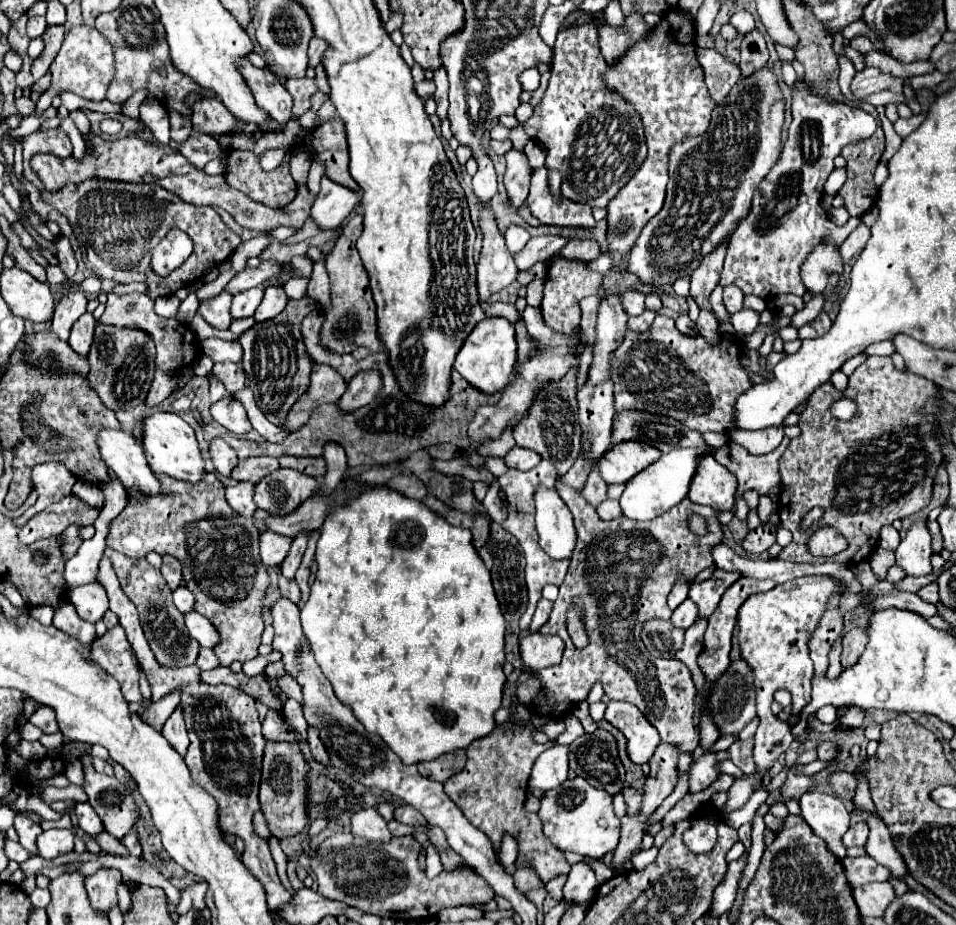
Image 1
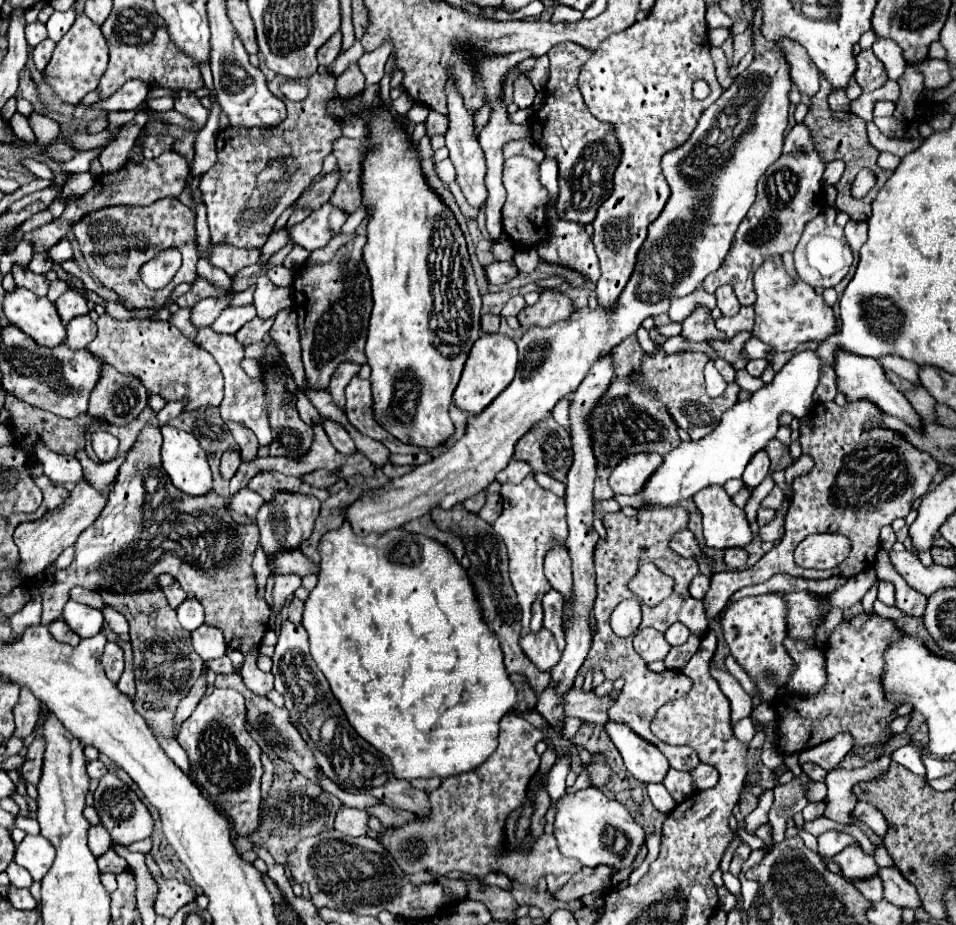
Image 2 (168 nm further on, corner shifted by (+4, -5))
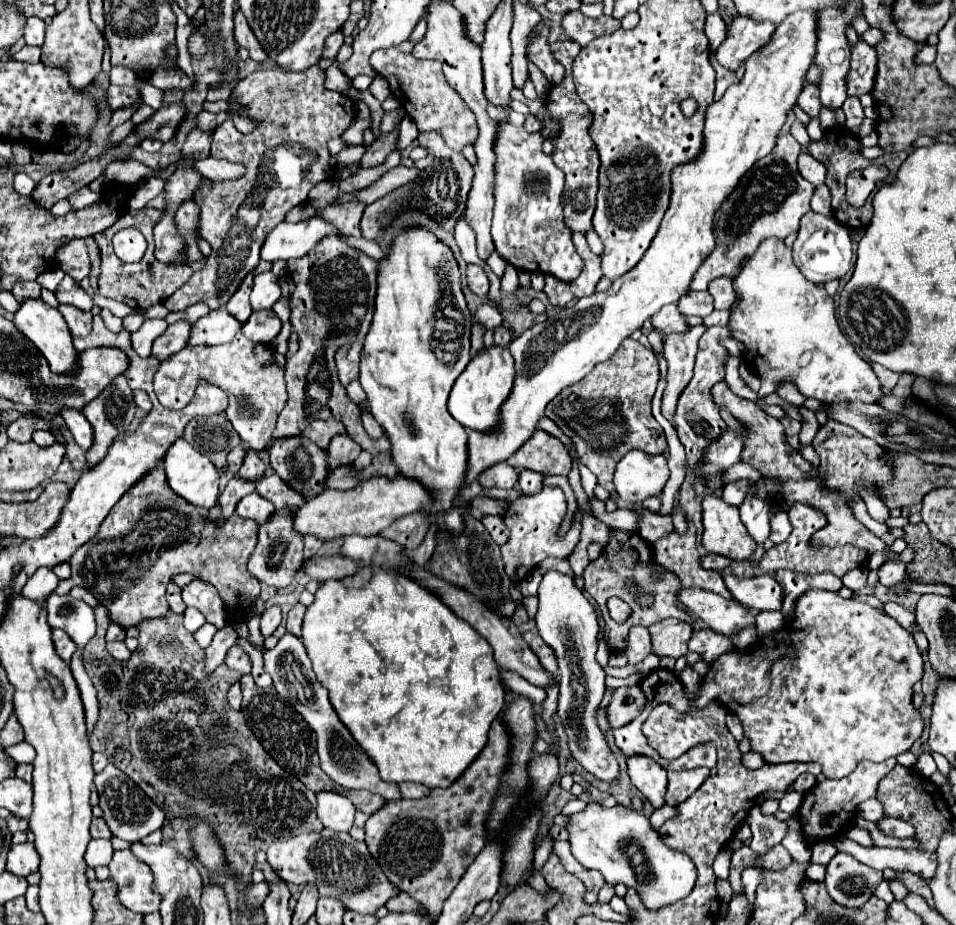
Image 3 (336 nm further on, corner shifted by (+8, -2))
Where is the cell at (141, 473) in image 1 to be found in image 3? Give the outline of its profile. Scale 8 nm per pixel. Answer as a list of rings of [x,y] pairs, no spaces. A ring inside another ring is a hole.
[[[64,409],[62,417],[66,421],[66,427],[72,431],[76,443],[82,449],[90,449],[94,433],[92,433],[92,425],[88,425],[88,419],[80,411],[74,411],[74,409]]]

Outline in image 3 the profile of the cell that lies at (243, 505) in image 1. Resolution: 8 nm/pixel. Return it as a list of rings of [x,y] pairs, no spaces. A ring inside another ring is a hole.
[[[250,493],[242,497],[236,505],[236,515],[244,519],[254,519],[254,521],[266,521],[274,511],[276,511],[274,505],[268,499],[260,497],[258,493]]]

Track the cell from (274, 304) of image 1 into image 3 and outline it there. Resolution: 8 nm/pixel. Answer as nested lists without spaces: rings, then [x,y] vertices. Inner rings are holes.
[[[266,271],[254,277],[254,285],[252,285],[252,295],[250,295],[250,303],[254,311],[260,309],[272,309],[272,305],[280,299],[280,283],[278,277],[272,271]]]

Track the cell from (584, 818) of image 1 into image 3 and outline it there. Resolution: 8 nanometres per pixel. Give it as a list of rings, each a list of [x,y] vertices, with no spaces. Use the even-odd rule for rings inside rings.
[[[590,801],[584,811],[574,813],[574,815],[568,817],[566,831],[568,831],[568,843],[572,845],[572,855],[574,855],[586,869],[596,869],[596,871],[600,871],[600,873],[604,875],[604,879],[606,879],[608,883],[612,883],[612,885],[624,883],[626,887],[634,887],[634,889],[640,893],[644,905],[650,907],[650,909],[658,909],[658,907],[662,907],[662,905],[674,903],[674,901],[678,901],[678,899],[684,899],[684,897],[692,891],[692,887],[694,887],[694,881],[696,881],[696,867],[694,867],[692,859],[690,859],[688,855],[684,855],[684,853],[678,853],[678,851],[668,849],[668,847],[660,841],[658,833],[650,827],[650,821],[648,821],[642,813],[638,813],[638,811],[630,809],[630,807],[614,805],[614,807],[610,809],[610,807],[602,807],[598,801]],[[630,845],[634,845],[634,847],[642,853],[642,857],[644,857],[644,861],[642,861],[640,867],[634,867],[632,861],[630,861],[630,853],[628,853],[628,847],[630,847]]]

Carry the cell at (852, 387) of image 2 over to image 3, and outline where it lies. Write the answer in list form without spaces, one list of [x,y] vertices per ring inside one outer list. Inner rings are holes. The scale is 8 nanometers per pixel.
[[[770,237],[760,243],[758,251],[744,263],[736,277],[734,289],[742,301],[730,309],[728,325],[732,327],[732,337],[748,347],[744,361],[762,379],[760,397],[774,393],[782,379],[796,383],[806,397],[826,403],[878,403],[880,397],[886,397],[870,363],[856,353],[854,345],[842,333],[832,297],[796,269],[792,251],[782,239]]]

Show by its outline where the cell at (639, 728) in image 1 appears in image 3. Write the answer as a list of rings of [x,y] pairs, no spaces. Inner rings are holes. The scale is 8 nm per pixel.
[[[626,757],[626,765],[628,775],[638,791],[654,807],[662,807],[666,793],[666,769],[662,765],[656,765],[652,757]]]

